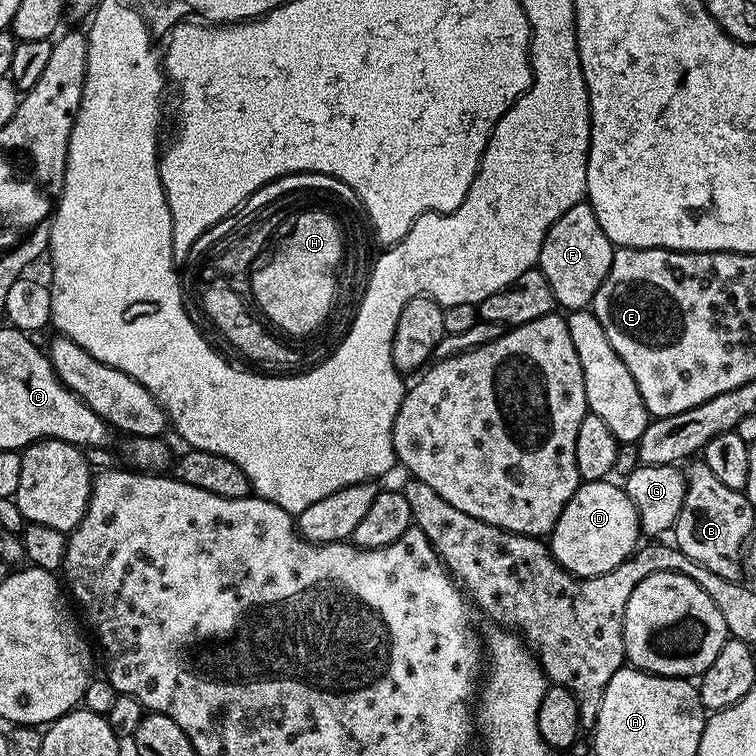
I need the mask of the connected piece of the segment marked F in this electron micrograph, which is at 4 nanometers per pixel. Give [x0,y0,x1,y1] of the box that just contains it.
[538,202,614,310]

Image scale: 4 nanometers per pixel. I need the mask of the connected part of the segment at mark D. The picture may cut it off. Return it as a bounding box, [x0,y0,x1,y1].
[550,478,641,577]

